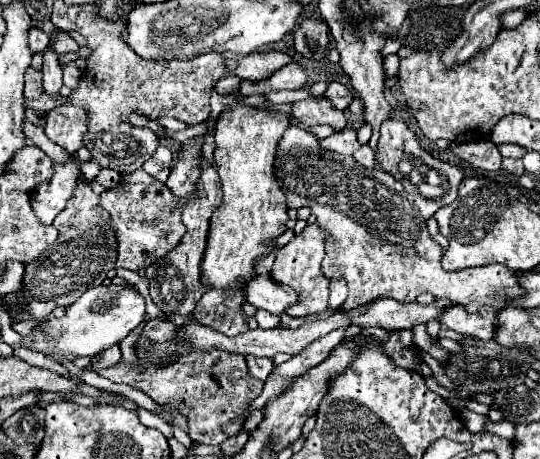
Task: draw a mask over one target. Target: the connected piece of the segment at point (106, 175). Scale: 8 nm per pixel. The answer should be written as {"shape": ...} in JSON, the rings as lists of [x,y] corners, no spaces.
{"shape":[[[102,168],[102,170],[100,170],[100,174],[96,176],[96,180],[98,180],[104,188],[114,188],[114,186],[118,186],[118,184],[120,184],[122,176],[120,176],[118,172],[110,170],[110,168]]]}

